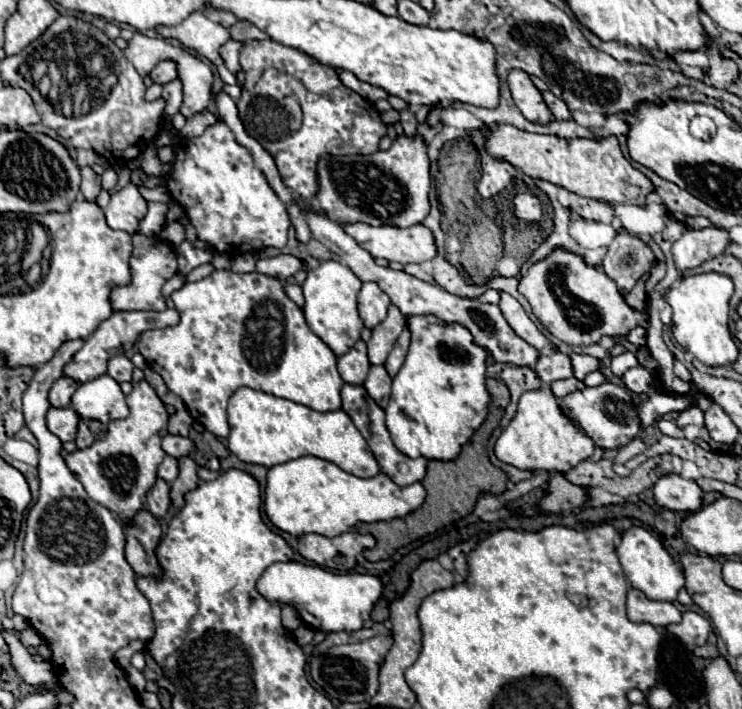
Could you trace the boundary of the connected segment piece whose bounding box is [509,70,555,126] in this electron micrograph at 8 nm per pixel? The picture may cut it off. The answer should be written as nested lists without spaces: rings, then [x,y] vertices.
[[[513,70],[509,74],[509,88],[511,88],[517,108],[521,110],[521,114],[527,120],[531,120],[535,124],[543,124],[543,126],[547,126],[555,120],[553,114],[549,112],[541,92],[535,88],[535,84],[531,82],[531,78],[525,72]]]

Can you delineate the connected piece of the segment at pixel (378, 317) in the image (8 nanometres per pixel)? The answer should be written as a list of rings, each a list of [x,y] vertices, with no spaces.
[[[363,282],[359,292],[359,316],[367,328],[375,328],[385,316],[391,300],[377,282]]]

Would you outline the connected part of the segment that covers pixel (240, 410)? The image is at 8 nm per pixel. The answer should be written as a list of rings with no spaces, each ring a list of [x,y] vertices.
[[[239,388],[229,398],[227,412],[231,426],[231,434],[227,438],[229,450],[247,464],[271,468],[301,456],[317,456],[359,478],[373,478],[379,474],[379,464],[373,452],[343,410],[323,414],[285,398],[277,398],[251,388]]]

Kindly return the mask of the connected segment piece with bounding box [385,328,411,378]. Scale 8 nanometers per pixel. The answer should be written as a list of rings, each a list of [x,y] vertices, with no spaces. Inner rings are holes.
[[[405,328],[405,330],[401,332],[399,340],[395,342],[395,346],[393,346],[393,350],[391,350],[387,362],[385,362],[385,370],[389,372],[391,378],[399,372],[399,368],[401,368],[403,362],[405,362],[405,356],[407,356],[407,350],[409,350],[409,336],[411,336],[411,334],[409,334],[409,330]]]

